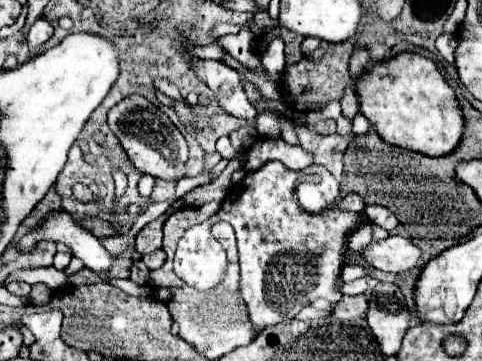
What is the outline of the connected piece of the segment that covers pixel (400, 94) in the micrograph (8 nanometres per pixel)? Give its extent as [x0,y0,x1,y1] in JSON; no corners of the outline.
[357,54,463,158]

